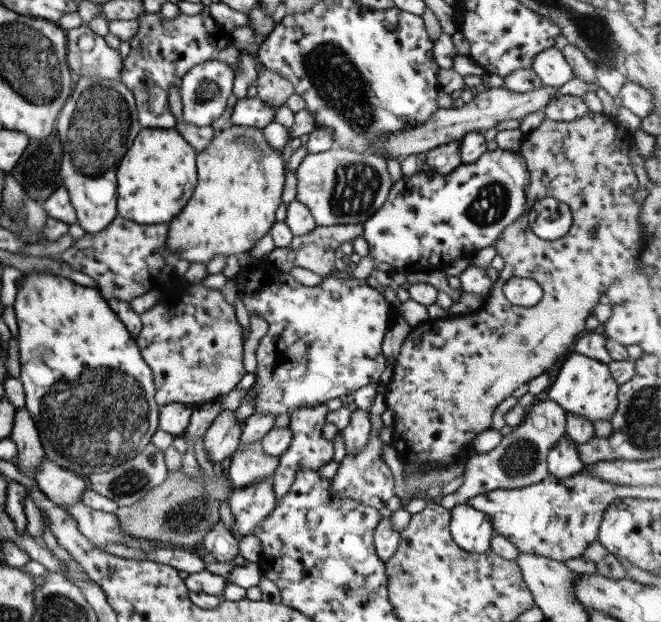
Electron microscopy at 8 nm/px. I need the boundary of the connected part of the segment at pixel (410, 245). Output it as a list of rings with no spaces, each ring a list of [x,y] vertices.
[[[495,149],[493,151],[487,150],[472,164],[460,164],[458,168],[455,168],[452,174],[438,174],[433,172],[430,175],[421,168],[412,176],[406,176],[402,174],[401,178],[393,184],[389,191],[388,197],[384,205],[376,211],[370,218],[367,218],[362,224],[362,237],[368,243],[369,255],[377,262],[386,263],[391,265],[390,273],[398,273],[409,275],[413,272],[420,272],[422,270],[436,270],[445,269],[457,256],[466,256],[467,253],[473,251],[479,251],[486,246],[492,246],[496,240],[501,236],[503,230],[514,223],[514,220],[518,220],[524,212],[528,211],[527,207],[527,191],[530,184],[530,173],[526,166],[526,159],[518,151],[509,151],[508,149]]]

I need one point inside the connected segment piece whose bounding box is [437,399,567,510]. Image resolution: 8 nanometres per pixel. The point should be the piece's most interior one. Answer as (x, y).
(520, 459)

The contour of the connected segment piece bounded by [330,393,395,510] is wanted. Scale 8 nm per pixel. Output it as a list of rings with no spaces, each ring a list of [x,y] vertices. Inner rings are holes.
[[[377,393],[370,406],[369,419],[371,424],[370,440],[364,448],[364,452],[360,454],[346,454],[342,462],[340,462],[336,474],[331,478],[330,481],[330,494],[332,496],[346,496],[364,504],[364,506],[372,506],[376,510],[384,508],[389,498],[395,495],[394,493],[394,475],[390,470],[390,467],[382,457],[384,444],[380,438],[378,438],[378,431],[385,425],[382,422],[382,413],[387,409],[385,393]]]

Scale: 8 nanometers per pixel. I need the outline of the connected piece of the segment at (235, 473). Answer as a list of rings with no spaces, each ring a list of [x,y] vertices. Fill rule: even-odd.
[[[258,440],[254,444],[244,444],[242,450],[236,450],[224,468],[232,482],[232,489],[246,488],[258,484],[260,480],[271,480],[278,463],[280,456],[268,456]]]

